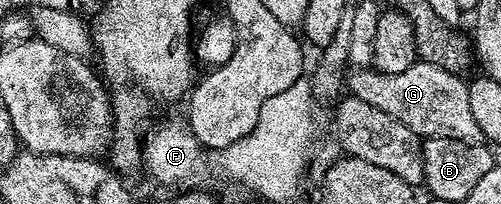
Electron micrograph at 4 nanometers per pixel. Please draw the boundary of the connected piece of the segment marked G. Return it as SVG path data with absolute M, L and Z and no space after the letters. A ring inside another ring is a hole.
M417 60L399 74L382 74L371 67L357 68L347 73L346 88L351 95L362 98L362 102L378 106L378 110L408 126L421 139L453 138L471 144L485 141L471 113L467 81L440 66Z

